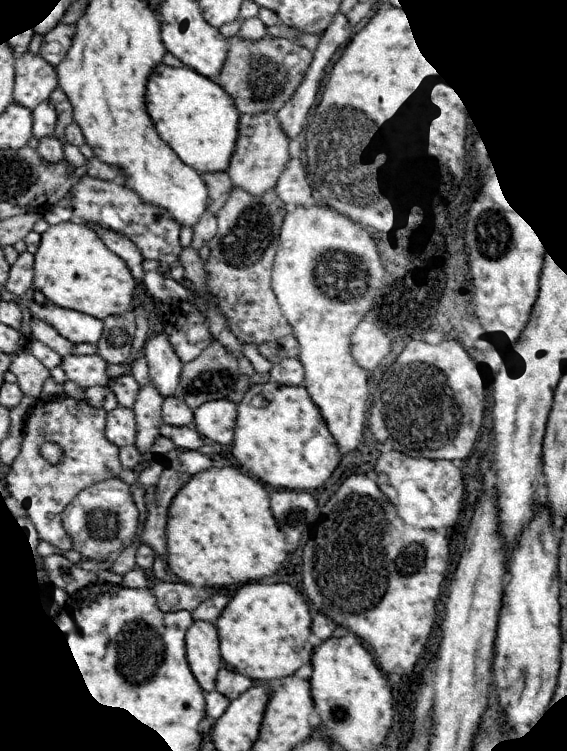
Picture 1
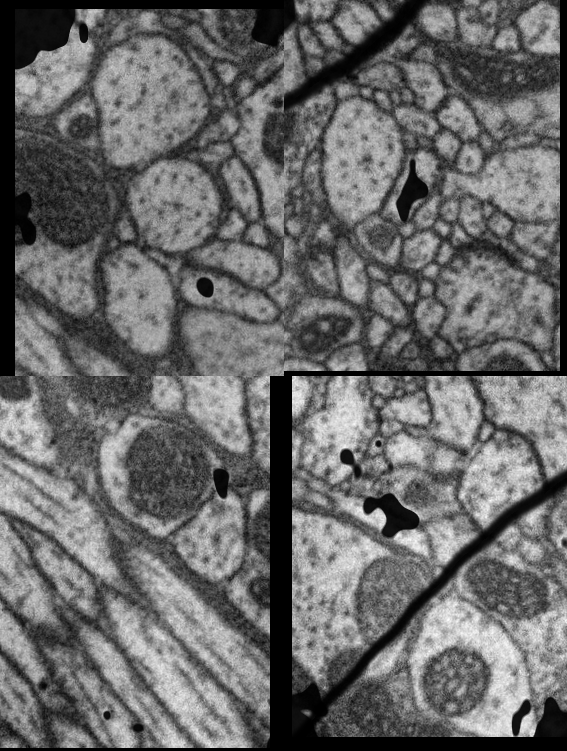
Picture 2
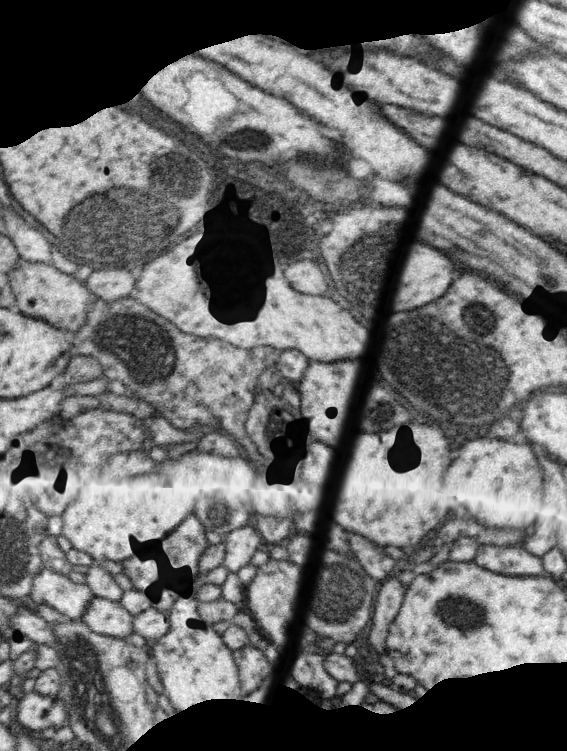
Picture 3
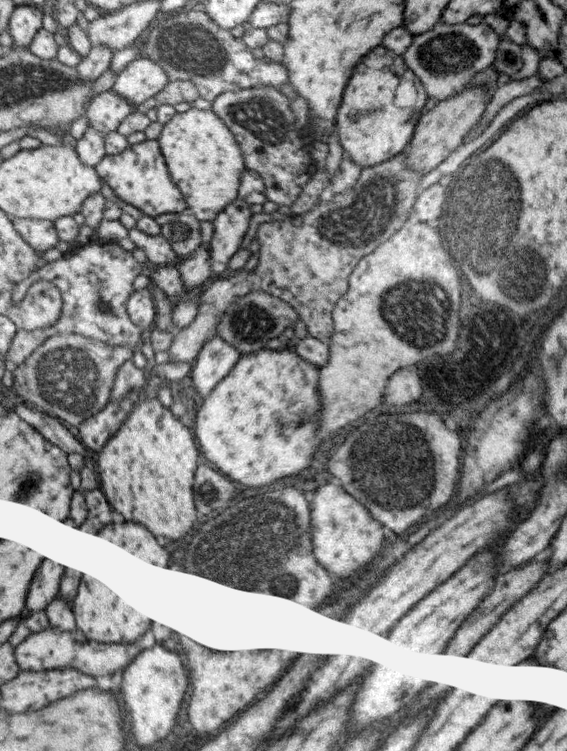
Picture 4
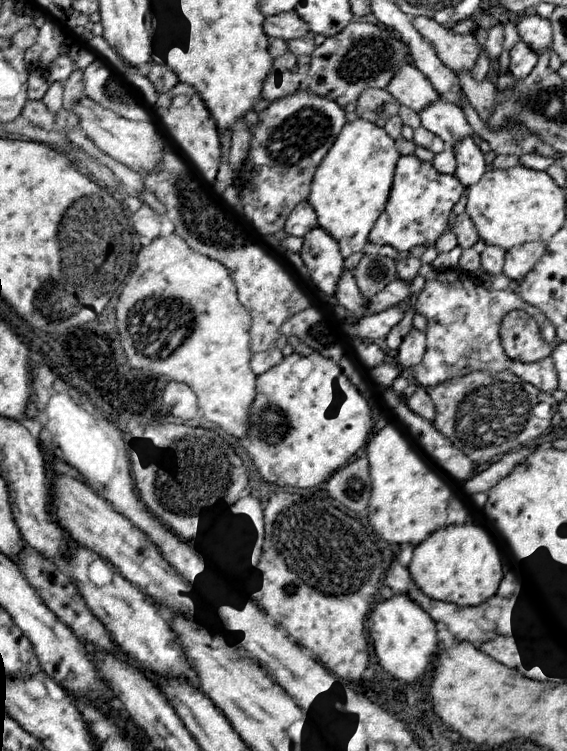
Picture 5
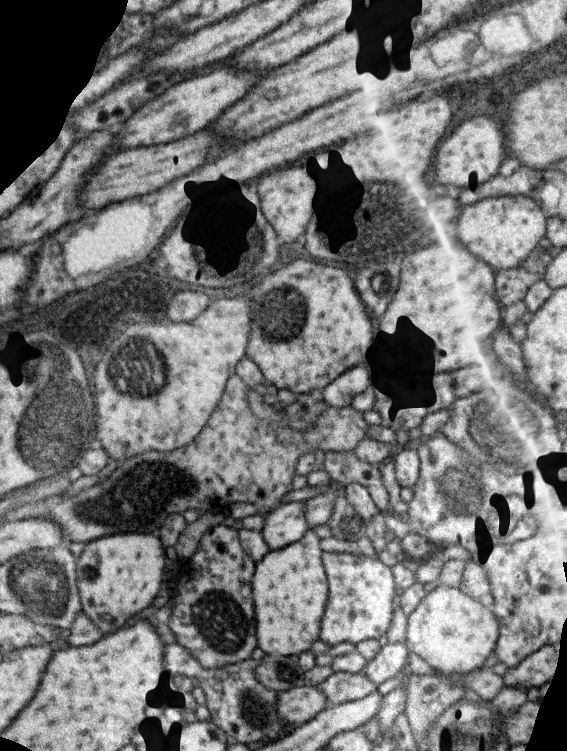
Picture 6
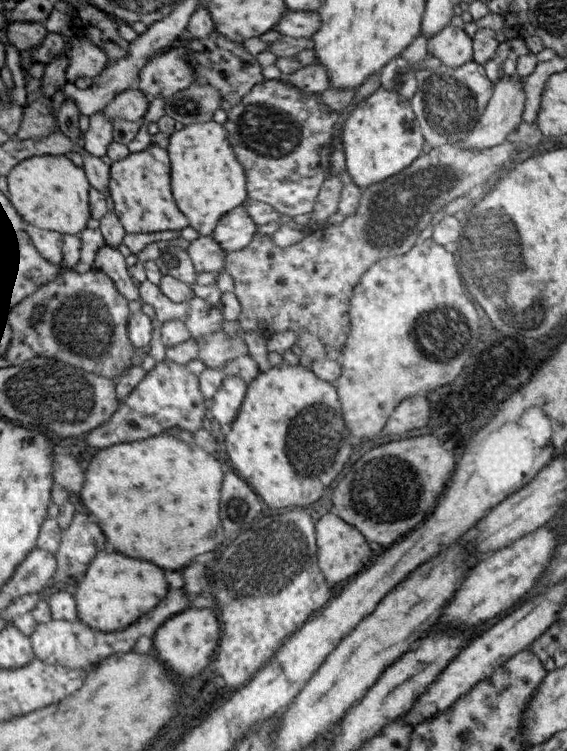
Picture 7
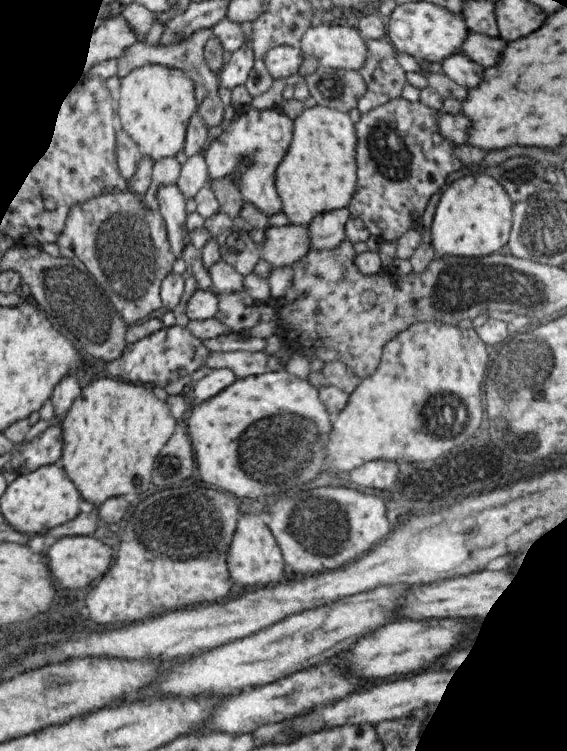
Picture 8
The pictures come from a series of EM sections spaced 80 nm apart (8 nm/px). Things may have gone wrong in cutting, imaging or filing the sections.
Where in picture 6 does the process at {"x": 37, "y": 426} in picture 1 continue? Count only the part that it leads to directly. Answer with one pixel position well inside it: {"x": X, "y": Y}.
{"x": 452, "y": 499}

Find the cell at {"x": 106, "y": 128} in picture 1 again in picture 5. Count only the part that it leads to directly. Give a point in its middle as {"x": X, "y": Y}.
{"x": 204, "y": 24}

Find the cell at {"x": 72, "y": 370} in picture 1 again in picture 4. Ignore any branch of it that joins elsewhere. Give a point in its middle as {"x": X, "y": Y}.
{"x": 159, "y": 254}

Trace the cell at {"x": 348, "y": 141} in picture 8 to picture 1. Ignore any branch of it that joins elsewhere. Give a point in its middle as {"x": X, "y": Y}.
{"x": 72, "y": 268}

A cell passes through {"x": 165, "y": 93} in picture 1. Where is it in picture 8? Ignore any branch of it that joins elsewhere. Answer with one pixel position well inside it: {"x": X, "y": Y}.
{"x": 473, "y": 216}

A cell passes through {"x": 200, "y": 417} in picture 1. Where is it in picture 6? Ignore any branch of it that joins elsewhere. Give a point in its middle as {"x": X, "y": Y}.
{"x": 341, "y": 393}

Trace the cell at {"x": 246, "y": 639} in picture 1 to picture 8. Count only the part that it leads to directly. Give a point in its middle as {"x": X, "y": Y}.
{"x": 39, "y": 500}

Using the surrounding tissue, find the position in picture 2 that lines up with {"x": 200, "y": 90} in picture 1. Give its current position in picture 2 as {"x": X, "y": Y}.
{"x": 486, "y": 469}

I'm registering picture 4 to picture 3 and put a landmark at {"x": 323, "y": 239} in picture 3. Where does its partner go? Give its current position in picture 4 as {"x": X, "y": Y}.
{"x": 435, "y": 414}

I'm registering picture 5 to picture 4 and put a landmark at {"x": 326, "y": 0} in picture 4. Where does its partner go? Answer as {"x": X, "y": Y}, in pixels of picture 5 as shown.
{"x": 237, "y": 17}

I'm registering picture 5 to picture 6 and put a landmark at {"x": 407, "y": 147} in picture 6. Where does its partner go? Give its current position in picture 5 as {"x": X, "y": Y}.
{"x": 336, "y": 620}

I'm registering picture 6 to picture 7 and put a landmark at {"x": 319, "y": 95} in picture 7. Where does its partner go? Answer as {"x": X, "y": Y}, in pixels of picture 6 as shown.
{"x": 164, "y": 639}

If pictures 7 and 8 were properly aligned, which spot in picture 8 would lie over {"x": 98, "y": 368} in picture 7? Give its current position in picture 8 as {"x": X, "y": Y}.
{"x": 124, "y": 301}

